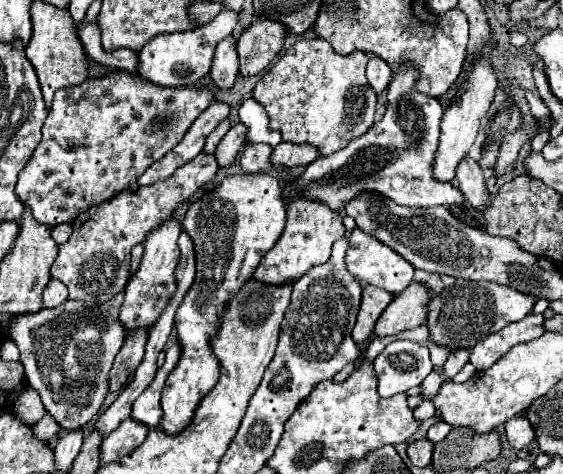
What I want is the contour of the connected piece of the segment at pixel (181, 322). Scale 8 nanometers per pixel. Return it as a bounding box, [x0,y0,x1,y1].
[158,174,286,432]

